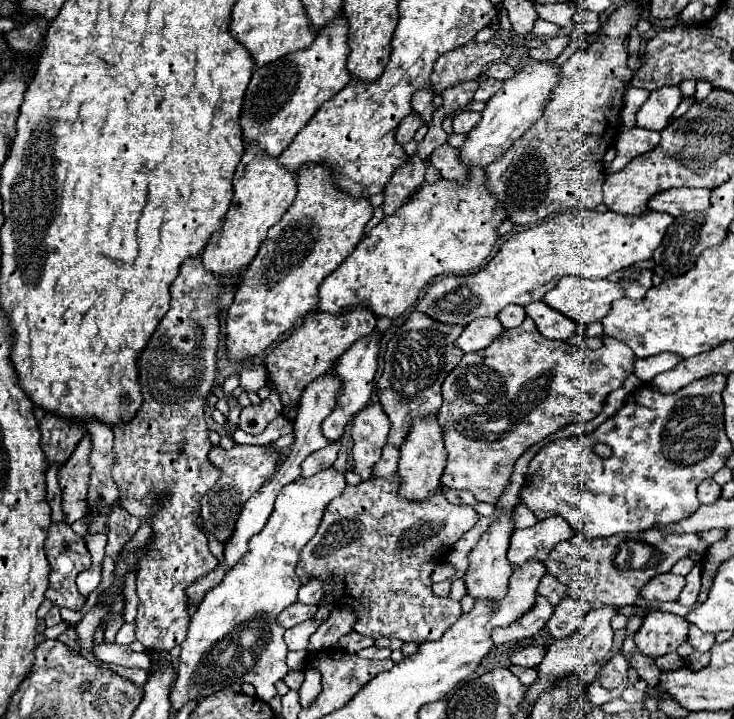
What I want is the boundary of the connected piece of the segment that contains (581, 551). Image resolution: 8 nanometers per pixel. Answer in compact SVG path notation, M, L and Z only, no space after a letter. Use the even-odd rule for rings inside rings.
M648 529L632 535L612 535L586 539L574 533L572 539L556 545L548 559L544 561L548 573L568 587L568 595L600 607L604 603L612 605L634 605L636 595L642 585L648 583L658 573L668 573L672 565L690 553L698 553L700 559L706 555L708 545L698 533L670 533L662 529Z

